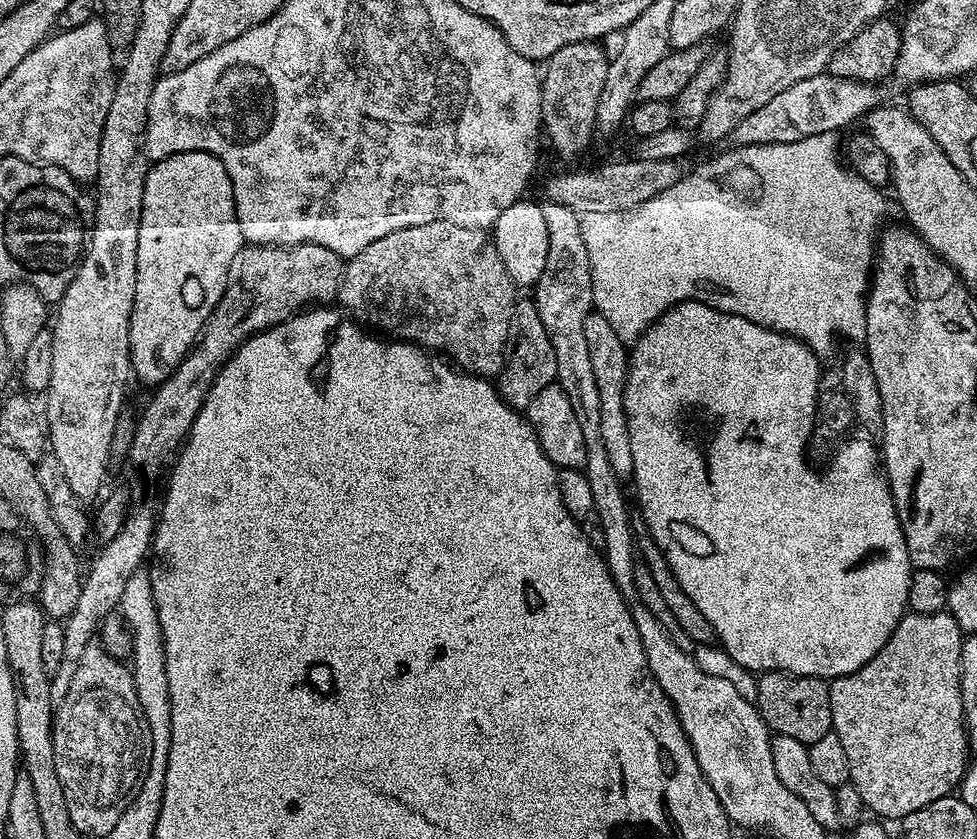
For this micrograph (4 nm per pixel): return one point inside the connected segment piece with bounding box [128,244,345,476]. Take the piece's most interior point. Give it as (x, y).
(267, 284)

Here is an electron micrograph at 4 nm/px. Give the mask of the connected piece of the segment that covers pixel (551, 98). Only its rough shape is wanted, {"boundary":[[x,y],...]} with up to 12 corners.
{"boundary":[[595,40],[542,68],[540,123],[564,160],[596,132],[609,57]]}

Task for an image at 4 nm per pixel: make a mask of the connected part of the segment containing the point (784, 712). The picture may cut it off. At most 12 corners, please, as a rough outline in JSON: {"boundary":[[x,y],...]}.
{"boundary":[[761,672],[756,709],[775,735],[832,731],[829,681]]}

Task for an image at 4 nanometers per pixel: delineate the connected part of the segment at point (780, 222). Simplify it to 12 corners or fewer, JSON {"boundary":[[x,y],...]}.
{"boundary":[[820,133],[585,215],[626,346],[687,300],[866,334],[888,200]]}

